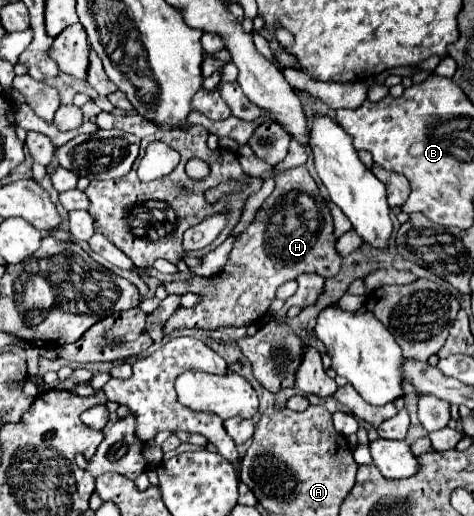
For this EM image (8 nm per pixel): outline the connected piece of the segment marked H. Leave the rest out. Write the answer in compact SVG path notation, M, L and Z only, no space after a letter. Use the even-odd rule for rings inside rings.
M308 175L306 181L280 181L282 189L272 191L264 201L250 227L234 241L226 265L212 277L190 277L186 281L166 283L172 293L196 293L200 303L192 309L176 309L164 325L164 335L176 329L218 329L218 327L248 327L268 313L276 289L296 279L300 273L316 271L322 277L334 277L340 271L342 257L336 253L334 223L328 203L324 203L316 181ZM308 193L310 197L290 197Z

